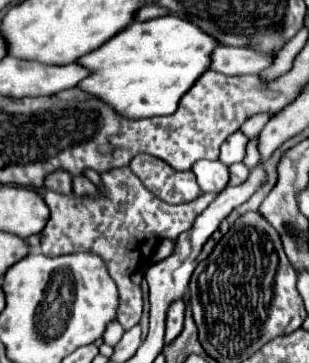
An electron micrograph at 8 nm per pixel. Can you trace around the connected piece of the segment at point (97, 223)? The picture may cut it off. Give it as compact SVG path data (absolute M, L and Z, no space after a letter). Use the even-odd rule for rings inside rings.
M117 167L113 171L101 173L101 185L97 187L97 195L77 197L63 195L55 191L45 191L43 199L51 209L51 219L41 231L41 249L47 257L67 255L73 251L93 251L101 255L109 267L113 281L119 287L119 313L117 321L123 329L131 329L139 323L143 311L143 293L141 287L131 281L131 275L137 267L147 261L161 239L179 237L179 233L187 231L195 217L217 197L219 193L199 195L195 201L169 205L155 197L141 179L129 167ZM113 209L113 213L109 211Z

